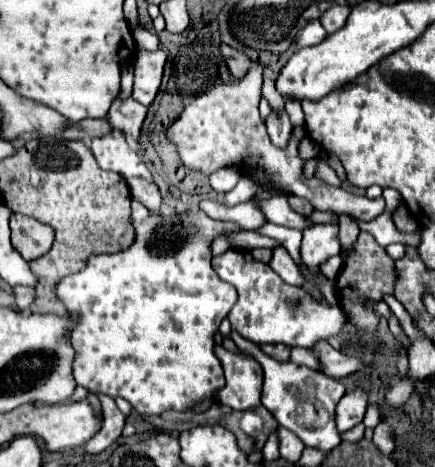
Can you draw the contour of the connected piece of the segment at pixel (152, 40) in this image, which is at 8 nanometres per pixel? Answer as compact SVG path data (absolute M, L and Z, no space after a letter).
M133 25L131 33L133 33L133 39L135 39L135 43L137 43L139 49L145 49L145 51L157 51L159 49L157 35L149 33L143 25Z

